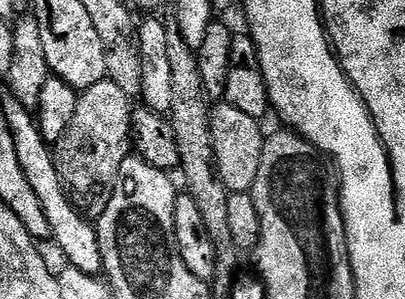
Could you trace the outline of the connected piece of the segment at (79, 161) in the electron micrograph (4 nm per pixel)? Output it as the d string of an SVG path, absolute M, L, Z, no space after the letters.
M105 78L79 93L74 118L70 118L66 134L62 134L60 141L54 145L52 157L58 178L65 192L72 197L73 204L89 221L99 220L106 210L118 170L133 147L132 109L130 98L122 86Z

